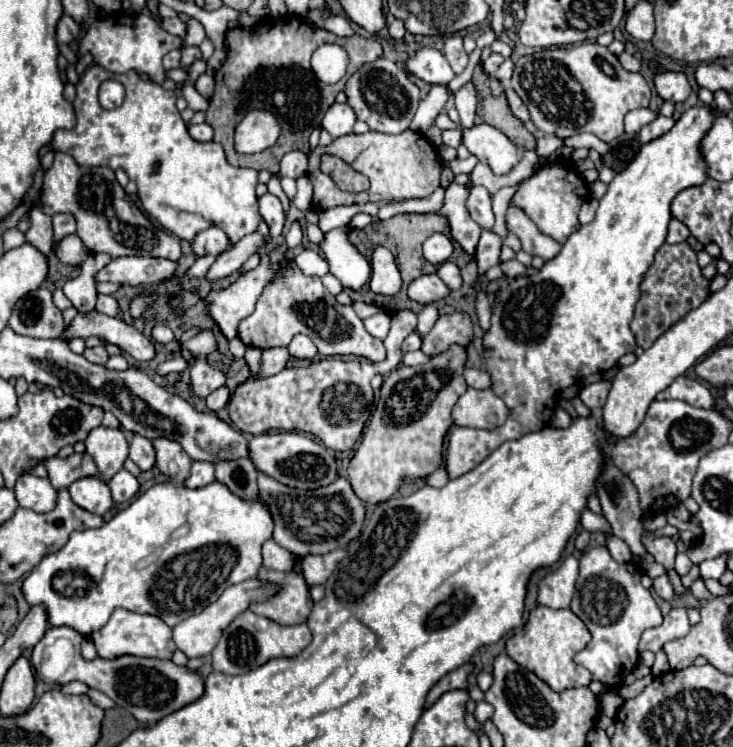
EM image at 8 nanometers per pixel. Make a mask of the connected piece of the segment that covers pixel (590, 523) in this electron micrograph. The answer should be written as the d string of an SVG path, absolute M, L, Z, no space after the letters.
M591 510L581 512L581 526L589 532L597 532L597 530L601 530L603 534L611 532L611 526L607 524L607 520L601 514L593 514Z

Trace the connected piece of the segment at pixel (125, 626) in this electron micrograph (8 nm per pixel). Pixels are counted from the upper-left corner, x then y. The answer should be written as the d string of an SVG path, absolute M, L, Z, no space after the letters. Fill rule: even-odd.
M117 608L109 622L91 634L93 644L97 646L97 654L101 658L117 658L125 654L145 656L145 658L171 658L175 652L175 642L171 640L171 628L157 616L149 614L135 614L123 608Z

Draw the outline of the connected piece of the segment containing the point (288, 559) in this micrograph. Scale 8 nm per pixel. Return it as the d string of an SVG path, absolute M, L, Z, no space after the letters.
M267 540L263 544L263 564L265 568L271 568L271 570L289 572L295 566L295 556L289 550L275 544L275 540Z

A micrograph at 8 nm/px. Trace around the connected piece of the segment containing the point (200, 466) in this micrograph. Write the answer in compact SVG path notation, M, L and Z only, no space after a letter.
M193 462L191 476L187 478L187 488L201 488L215 480L215 466L211 462Z

